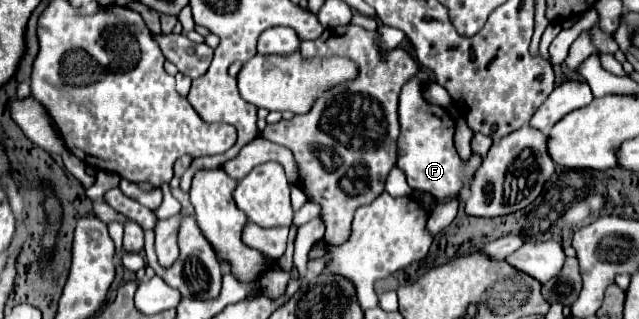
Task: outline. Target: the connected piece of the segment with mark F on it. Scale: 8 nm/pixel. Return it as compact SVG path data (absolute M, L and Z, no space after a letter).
M419 74L417 78L409 80L403 86L401 96L399 96L401 134L397 140L397 166L405 172L407 184L413 190L429 192L437 200L449 200L449 198L455 198L457 192L471 182L473 172L481 164L481 158L473 154L467 164L459 158L453 146L455 120L445 108L425 102L421 94L423 84L425 84L425 74Z

